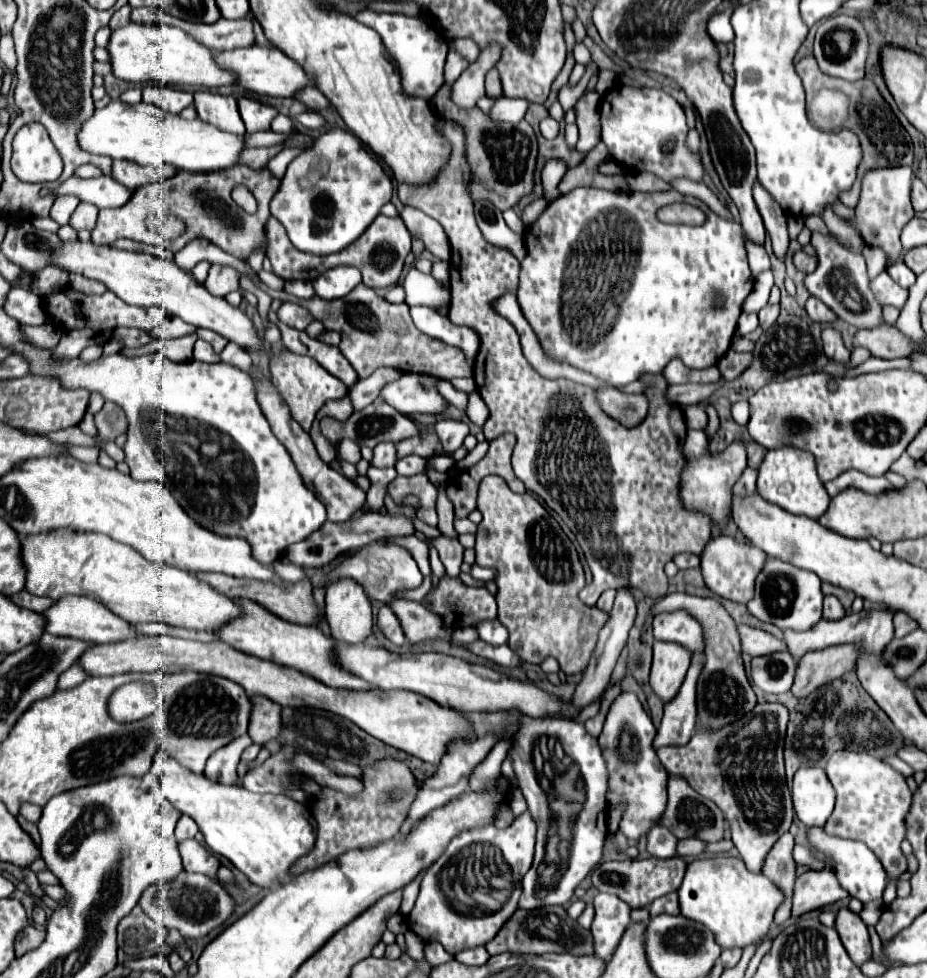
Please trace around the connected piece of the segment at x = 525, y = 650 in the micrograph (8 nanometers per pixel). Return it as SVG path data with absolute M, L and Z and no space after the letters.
M487 476L481 480L477 510L483 514L475 542L477 564L497 570L497 618L509 630L509 648L527 664L541 664L545 658L553 656L565 674L581 674L589 666L591 654L597 646L597 634L605 626L609 614L599 608L585 606L577 598L579 590L585 586L585 572L575 546L533 494L515 494L499 476Z

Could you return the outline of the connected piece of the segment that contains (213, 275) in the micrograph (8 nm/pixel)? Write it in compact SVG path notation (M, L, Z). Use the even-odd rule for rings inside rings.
M213 264L205 280L205 288L215 296L227 296L229 292L239 288L239 272L229 266Z

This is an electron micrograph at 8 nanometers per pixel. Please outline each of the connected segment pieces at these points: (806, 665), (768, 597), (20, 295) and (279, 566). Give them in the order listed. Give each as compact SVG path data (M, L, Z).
M839 644L839 646L807 652L797 664L793 694L799 698L809 696L819 686L833 682L835 678L841 678L847 672L855 672L857 658L861 654L865 652L853 644Z
M767 558L763 570L755 580L755 594L747 602L749 612L759 618L761 622L771 622L777 628L791 628L791 630L809 630L815 622L821 620L821 578L809 570L801 570L783 562L779 558Z
M11 288L5 298L5 312L21 324L43 324L47 314L43 310L41 298L23 288Z
M279 558L275 564L273 564L273 568L277 570L277 576L281 578L281 582L285 582L285 580L303 580L303 578L307 578L307 574L303 572L303 568L299 568L299 566L295 566L291 560L287 560L287 558Z

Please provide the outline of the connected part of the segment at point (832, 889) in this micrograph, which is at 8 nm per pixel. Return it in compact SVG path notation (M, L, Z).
M827 862L827 866L819 872L805 872L795 882L795 894L793 894L793 916L801 916L805 912L823 908L827 904L833 904L841 898L847 898L847 890L839 888L839 882L835 878L833 866Z

